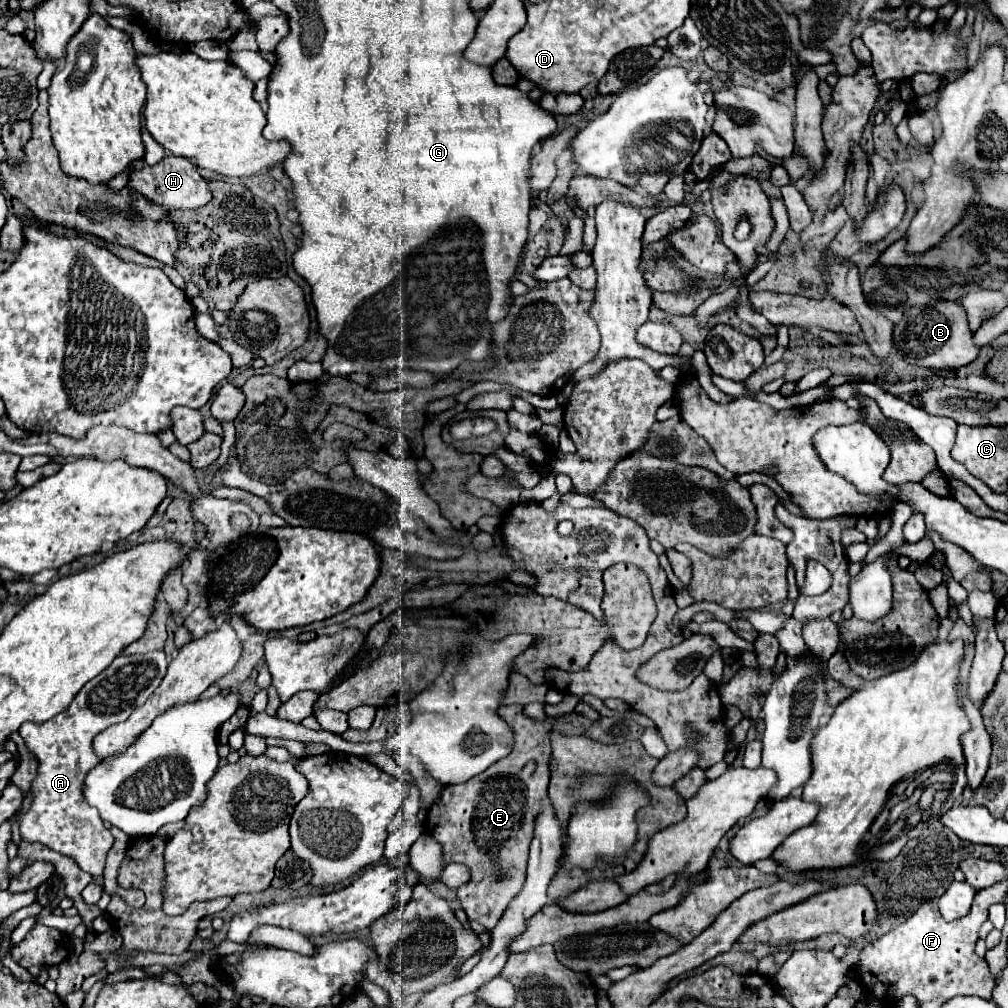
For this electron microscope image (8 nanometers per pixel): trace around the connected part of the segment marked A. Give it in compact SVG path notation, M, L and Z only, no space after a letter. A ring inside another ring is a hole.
M149 651L143 655L119 655L111 665L91 679L71 701L65 713L47 719L45 723L31 723L21 729L27 749L37 757L39 769L31 783L33 801L29 811L21 817L21 837L39 841L49 849L71 857L83 871L93 877L103 875L105 855L113 845L113 835L105 829L97 809L85 803L83 781L87 773L99 763L93 753L93 737L103 729L125 721L135 707L141 707L159 687L167 673L163 651Z

